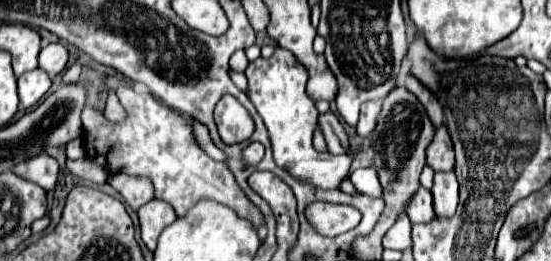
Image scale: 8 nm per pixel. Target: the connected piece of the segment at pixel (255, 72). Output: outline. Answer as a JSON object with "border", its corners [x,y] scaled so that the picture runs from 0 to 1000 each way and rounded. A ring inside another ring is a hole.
{"border":[[[503,176],[492,222],[466,222],[463,238],[456,238],[445,268],[445,291],[452,307],[448,368],[485,483],[499,628],[506,644],[521,651],[543,697],[564,705],[579,728],[615,720],[619,690],[633,659],[641,605],[637,605],[637,590],[606,598],[590,590],[590,582],[575,582],[568,567],[564,529],[568,529],[568,498],[575,483],[579,429],[572,414],[572,391],[554,352],[557,268],[539,261],[539,222],[528,199],[521,199],[517,184]]]}

